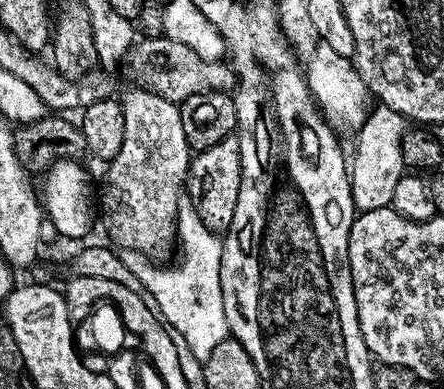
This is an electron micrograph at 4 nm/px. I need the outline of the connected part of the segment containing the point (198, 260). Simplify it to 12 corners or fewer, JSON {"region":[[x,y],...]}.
{"region":[[179,207],[179,266],[123,263],[202,360],[229,336],[223,243]]}

